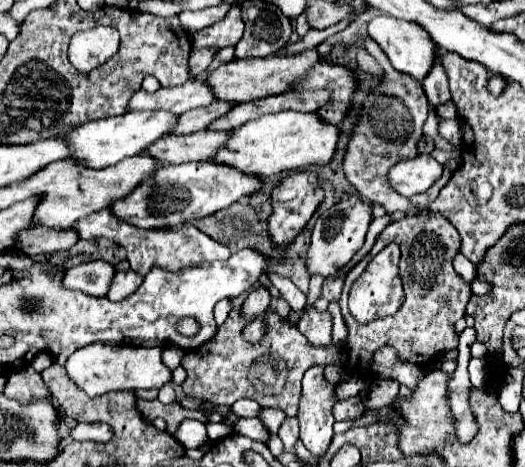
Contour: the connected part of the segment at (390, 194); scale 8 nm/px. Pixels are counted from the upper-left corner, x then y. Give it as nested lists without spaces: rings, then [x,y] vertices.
[[[374,40],[366,42],[366,50],[382,66],[382,70],[386,72],[386,78],[376,88],[376,92],[382,92],[382,94],[378,94],[378,102],[364,102],[364,106],[360,110],[360,120],[352,132],[348,152],[344,158],[346,178],[352,182],[352,186],[364,198],[384,206],[390,214],[394,214],[394,212],[400,212],[400,214],[428,212],[430,210],[428,206],[420,208],[420,206],[412,204],[410,198],[400,196],[388,182],[390,166],[394,166],[400,160],[408,160],[408,158],[412,160],[418,156],[418,142],[422,138],[422,126],[424,126],[424,122],[428,118],[428,110],[430,110],[428,98],[418,80],[392,68],[388,56],[382,52],[382,48],[378,48],[378,44]]]

